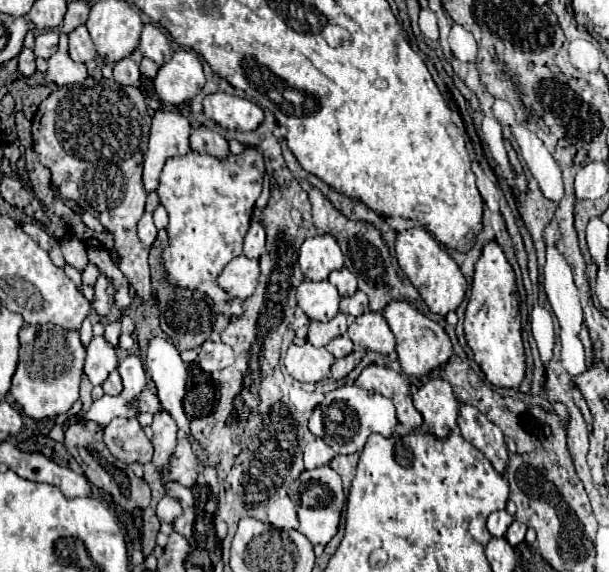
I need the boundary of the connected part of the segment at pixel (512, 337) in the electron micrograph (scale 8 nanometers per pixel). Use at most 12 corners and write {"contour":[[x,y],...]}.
{"contour":[[497,243],[475,265],[465,339],[495,389],[525,379],[515,273]]}

